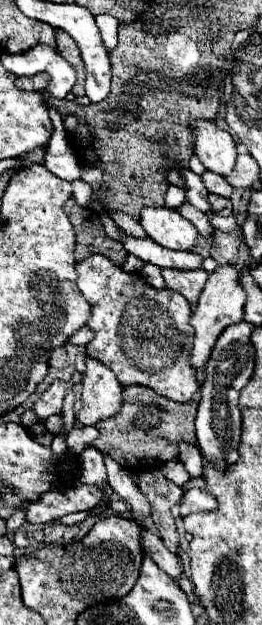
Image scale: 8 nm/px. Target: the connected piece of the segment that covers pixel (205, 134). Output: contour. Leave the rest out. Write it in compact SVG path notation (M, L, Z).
M196 120L190 126L194 128L196 136L194 154L206 166L206 170L222 174L226 178L236 166L238 152L234 138L226 130L220 130L216 124L206 120Z

